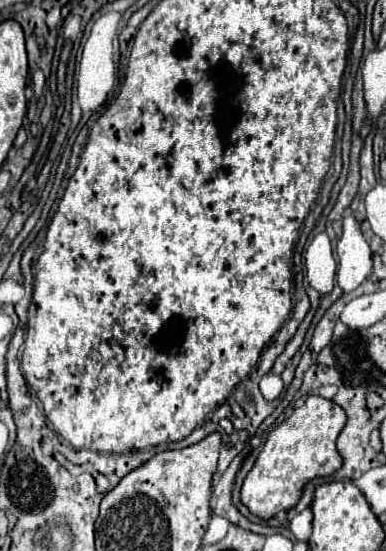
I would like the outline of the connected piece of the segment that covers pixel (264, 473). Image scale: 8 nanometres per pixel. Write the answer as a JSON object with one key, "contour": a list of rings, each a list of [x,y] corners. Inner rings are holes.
{"contour":[[[310,395],[304,405],[268,433],[264,449],[260,451],[254,467],[244,479],[240,501],[260,519],[272,519],[280,511],[290,511],[302,493],[306,481],[326,477],[342,467],[336,451],[336,437],[346,423],[346,413],[330,399]]]}

